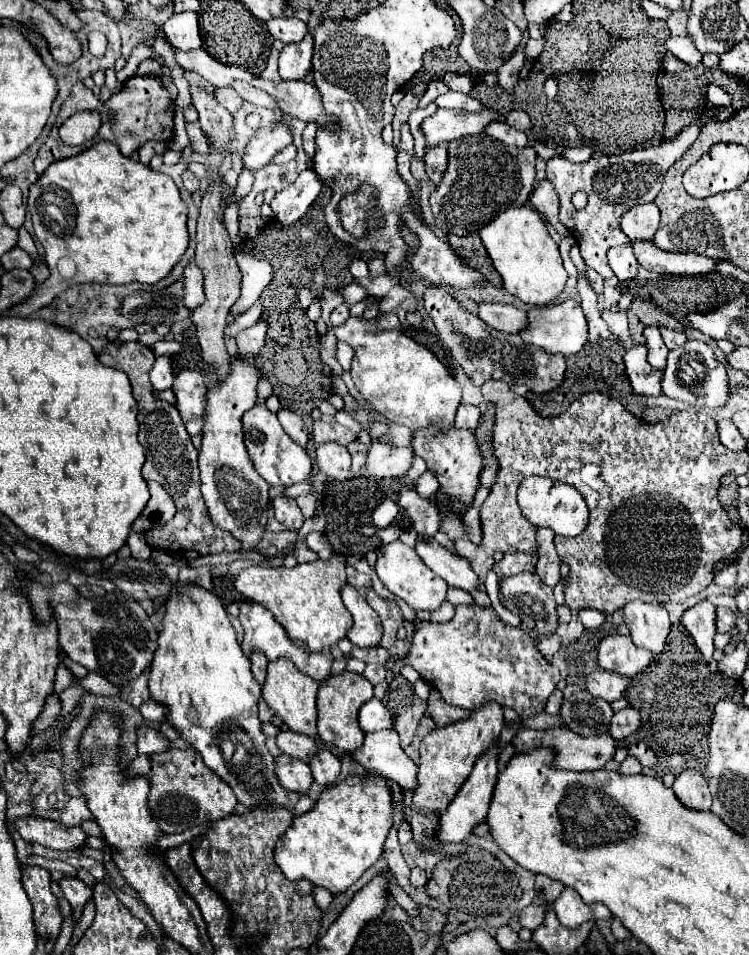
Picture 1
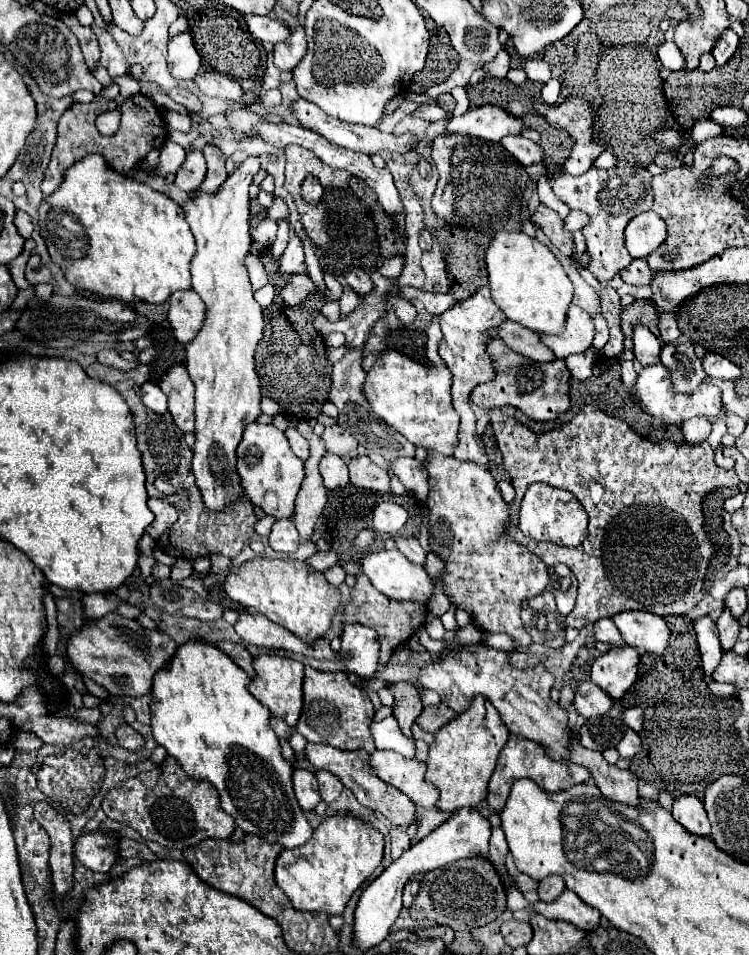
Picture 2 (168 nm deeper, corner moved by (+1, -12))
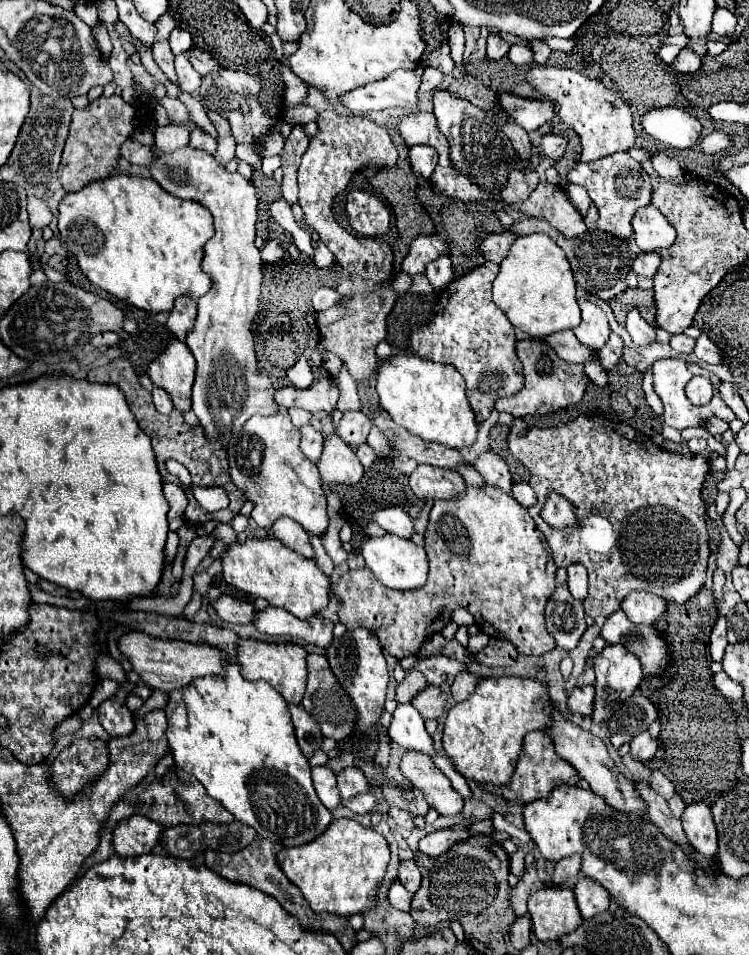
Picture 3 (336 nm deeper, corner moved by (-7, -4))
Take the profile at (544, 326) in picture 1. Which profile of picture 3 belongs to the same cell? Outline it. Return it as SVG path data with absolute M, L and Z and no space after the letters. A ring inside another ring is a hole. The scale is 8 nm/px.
M577 299L577 301L579 301L583 319L581 319L581 325L573 329L573 333L583 345L599 351L607 343L609 333L611 333L607 317L605 317L603 309L599 305L591 303L589 299Z

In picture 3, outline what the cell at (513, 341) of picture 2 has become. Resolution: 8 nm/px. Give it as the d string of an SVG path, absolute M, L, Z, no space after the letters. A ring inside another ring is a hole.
M559 331L555 335L547 335L543 339L539 339L551 347L555 347L555 353L569 363L585 363L593 357L593 349L583 347L577 337L573 335L573 331Z

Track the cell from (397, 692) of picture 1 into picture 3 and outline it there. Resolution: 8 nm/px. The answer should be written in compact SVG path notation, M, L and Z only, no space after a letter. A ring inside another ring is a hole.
M409 669L405 671L405 679L397 685L397 703L411 703L411 699L427 687L427 681L421 671Z

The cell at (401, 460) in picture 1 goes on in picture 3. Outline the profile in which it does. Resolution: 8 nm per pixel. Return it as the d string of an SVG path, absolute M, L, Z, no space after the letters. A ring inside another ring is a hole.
M419 465L409 475L409 487L421 499L453 499L465 491L465 481L455 471Z

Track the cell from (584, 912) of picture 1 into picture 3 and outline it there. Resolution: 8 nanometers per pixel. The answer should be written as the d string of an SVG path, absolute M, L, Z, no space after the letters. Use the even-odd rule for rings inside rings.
M585 877L579 879L573 887L573 893L575 893L575 901L583 919L593 919L595 915L607 911L611 903L609 893L593 879L585 879Z

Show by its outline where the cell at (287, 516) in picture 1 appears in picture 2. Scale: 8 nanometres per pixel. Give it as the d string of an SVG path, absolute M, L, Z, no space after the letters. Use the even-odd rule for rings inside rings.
M279 519L273 523L267 541L269 541L273 551L295 553L299 547L299 533L297 533L291 519Z

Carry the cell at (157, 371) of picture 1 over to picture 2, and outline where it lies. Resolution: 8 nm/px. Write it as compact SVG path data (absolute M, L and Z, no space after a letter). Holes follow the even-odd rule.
M143 383L141 387L141 401L155 413L167 413L167 395L157 387L157 383Z

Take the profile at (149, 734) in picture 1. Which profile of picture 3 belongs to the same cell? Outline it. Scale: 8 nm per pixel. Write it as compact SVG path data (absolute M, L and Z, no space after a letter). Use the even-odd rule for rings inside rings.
M123 683L113 699L107 699L99 705L99 721L111 737L127 737L135 731L133 713L125 707L125 697L131 687L131 683Z

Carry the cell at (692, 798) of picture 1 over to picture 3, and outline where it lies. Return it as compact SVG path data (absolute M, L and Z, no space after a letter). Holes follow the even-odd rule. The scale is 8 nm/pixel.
M703 801L691 803L685 807L681 821L689 843L705 857L713 857L717 851L717 831L711 807Z

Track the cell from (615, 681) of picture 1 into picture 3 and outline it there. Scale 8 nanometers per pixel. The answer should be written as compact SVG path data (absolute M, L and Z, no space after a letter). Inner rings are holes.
M593 685L575 687L573 693L569 695L569 711L577 713L577 715L591 715L593 703L595 703L595 687Z

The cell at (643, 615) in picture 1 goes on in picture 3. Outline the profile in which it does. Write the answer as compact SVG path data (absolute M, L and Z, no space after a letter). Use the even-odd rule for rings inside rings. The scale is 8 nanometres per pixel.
M635 591L627 595L627 599L621 603L621 609L633 625L653 625L655 621L665 617L667 603L657 595Z

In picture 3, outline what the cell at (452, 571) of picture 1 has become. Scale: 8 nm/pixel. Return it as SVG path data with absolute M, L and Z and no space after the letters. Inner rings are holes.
M395 505L395 507L387 507L387 509L379 509L373 515L375 523L379 523L387 533L393 533L397 537L403 539L411 539L411 535L415 533L413 521L409 517L409 513L405 511L405 507Z

